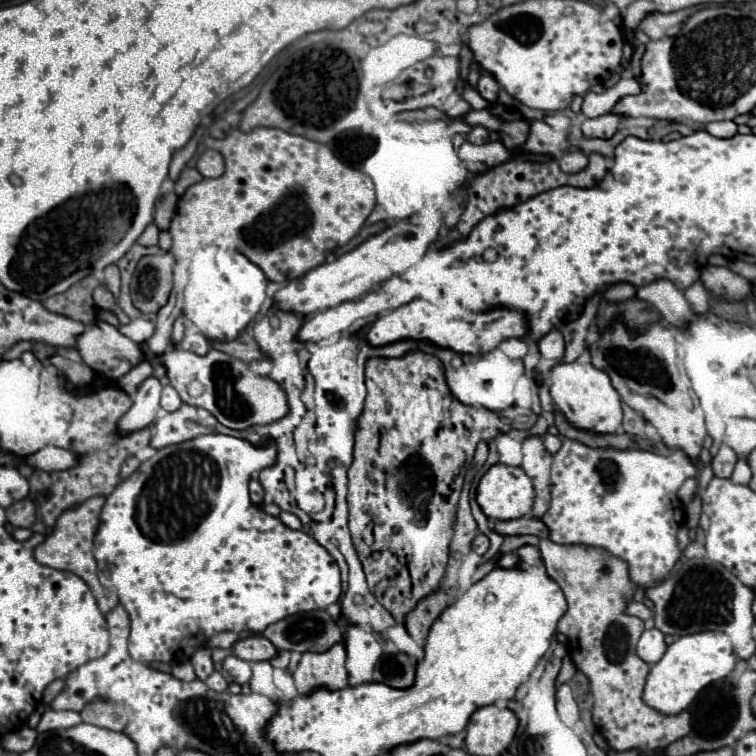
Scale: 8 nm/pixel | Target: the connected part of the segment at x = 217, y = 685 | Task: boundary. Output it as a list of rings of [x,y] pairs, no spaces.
[[[211,673],[211,677],[207,677],[207,681],[205,681],[205,685],[209,687],[209,689],[213,689],[213,691],[227,691],[227,681],[223,679],[223,675],[221,673]]]

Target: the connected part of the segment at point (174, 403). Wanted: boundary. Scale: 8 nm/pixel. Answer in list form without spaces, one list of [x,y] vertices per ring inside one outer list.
[[[171,385],[163,387],[163,393],[161,393],[161,407],[167,411],[167,413],[173,413],[181,407],[181,399],[179,399],[179,393],[175,393],[175,389],[171,389]]]

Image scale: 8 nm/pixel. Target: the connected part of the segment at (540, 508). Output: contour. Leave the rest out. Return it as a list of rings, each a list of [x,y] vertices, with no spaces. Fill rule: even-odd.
[[[529,437],[523,441],[523,463],[521,467],[525,473],[533,479],[535,487],[535,505],[531,515],[533,517],[543,517],[549,499],[551,499],[551,479],[549,479],[549,469],[551,469],[551,455],[547,453],[543,441],[539,437]]]

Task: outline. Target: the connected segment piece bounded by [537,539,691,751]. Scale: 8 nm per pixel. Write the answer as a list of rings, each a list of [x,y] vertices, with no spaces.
[[[541,539],[537,549],[545,563],[547,575],[565,593],[569,615],[559,621],[557,629],[567,637],[567,651],[575,667],[585,673],[591,683],[595,699],[593,723],[609,747],[615,751],[653,751],[685,737],[691,731],[689,711],[683,711],[675,717],[663,717],[661,713],[655,713],[643,705],[641,693],[649,665],[643,663],[635,653],[635,645],[643,633],[643,621],[623,615],[623,609],[633,599],[635,589],[627,575],[627,563],[601,549],[585,549],[585,545],[563,547],[551,543],[549,539]]]

